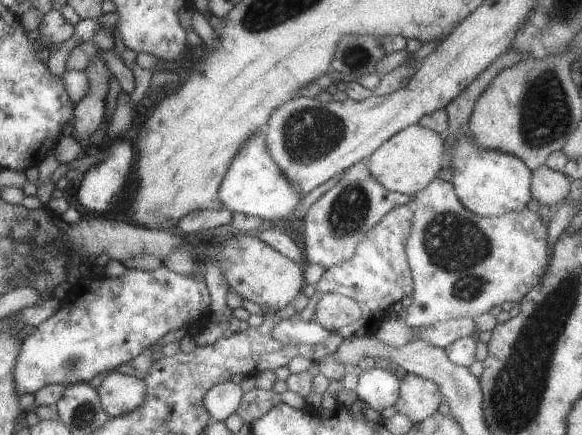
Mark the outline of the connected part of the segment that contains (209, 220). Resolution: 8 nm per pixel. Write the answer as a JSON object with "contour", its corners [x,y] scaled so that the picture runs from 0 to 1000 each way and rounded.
{"contour":[[[390,478],[332,483],[304,508],[302,531],[311,538],[359,531],[366,522],[393,515],[397,499],[400,487]]]}

